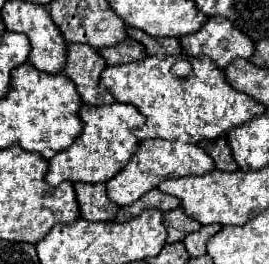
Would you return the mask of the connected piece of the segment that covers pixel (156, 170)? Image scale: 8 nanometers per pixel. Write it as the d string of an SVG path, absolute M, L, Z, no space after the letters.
M149 139L149 141L139 143L139 149L133 153L133 157L125 165L125 169L119 171L107 183L107 195L113 203L123 207L123 205L135 203L141 195L155 189L165 179L179 179L179 177L189 177L189 175L207 175L211 171L215 171L213 159L209 159L209 155L199 145L181 143L177 139Z

